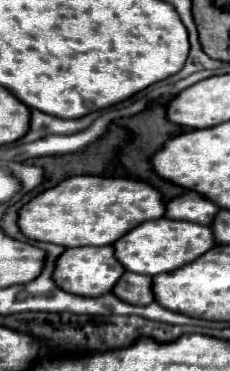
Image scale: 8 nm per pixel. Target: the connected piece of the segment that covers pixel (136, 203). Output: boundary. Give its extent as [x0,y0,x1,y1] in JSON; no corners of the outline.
[20,176,166,246]

